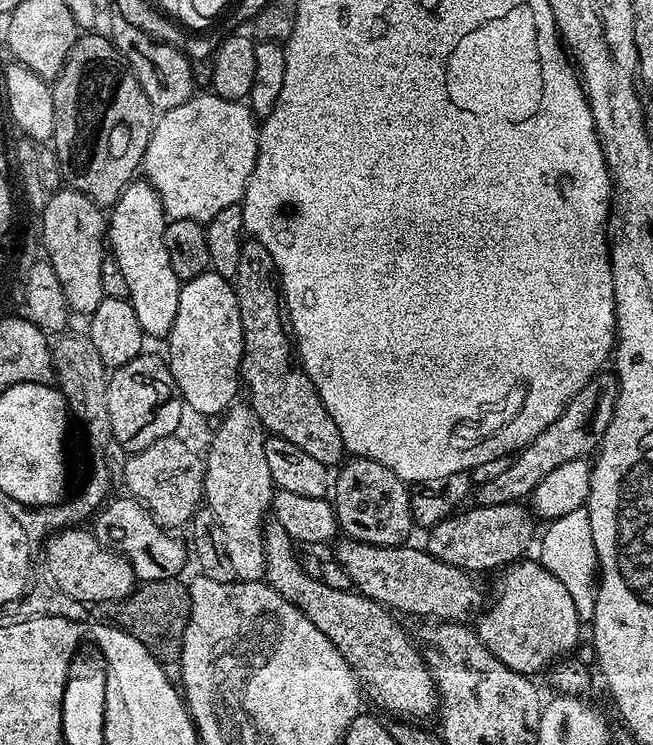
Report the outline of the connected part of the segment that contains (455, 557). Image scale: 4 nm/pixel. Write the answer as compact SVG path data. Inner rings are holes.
M519 503L492 507L477 505L472 508L453 514L429 529L428 542L424 546L432 557L455 568L481 574L492 568L498 570L515 563L527 553L525 550L531 546L532 539L533 544L537 539L537 521L533 513Z

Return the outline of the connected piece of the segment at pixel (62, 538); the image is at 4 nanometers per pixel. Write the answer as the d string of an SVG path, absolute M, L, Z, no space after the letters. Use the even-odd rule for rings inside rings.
M73 526L63 528L61 532L56 532L48 537L42 549L42 564L48 567L48 576L51 583L58 590L62 590L70 598L80 600L86 606L95 606L102 602L122 601L137 587L138 581L130 562L125 556L120 556L116 552L111 552L105 548L91 531L87 532L87 527Z

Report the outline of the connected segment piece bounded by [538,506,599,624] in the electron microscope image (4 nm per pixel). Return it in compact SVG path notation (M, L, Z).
M583 506L573 510L562 517L555 518L545 528L547 530L545 534L543 531L539 541L539 544L541 543L539 563L550 570L569 591L581 623L589 623L593 618L596 605L599 560L597 551L594 550L588 509Z

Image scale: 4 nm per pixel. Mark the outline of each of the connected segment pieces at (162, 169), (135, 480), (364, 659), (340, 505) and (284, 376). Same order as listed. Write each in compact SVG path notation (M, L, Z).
M193 94L186 102L182 102L182 106L174 106L174 110L159 113L152 127L152 137L146 146L142 172L158 194L168 220L207 222L214 218L214 214L226 210L226 206L240 204L256 165L260 129L251 108L239 100L207 95Z
M173 434L146 446L141 452L131 453L127 459L124 464L124 484L128 487L127 495L138 501L163 528L180 530L176 528L182 527L183 524L185 527L204 500L204 460L201 453L192 447L187 439L181 439L180 436Z
M274 518L264 521L262 546L266 546L266 583L282 594L286 602L302 610L302 614L306 614L306 618L310 618L310 622L314 622L314 626L318 626L318 630L322 630L322 634L334 642L338 654L346 658L367 695L369 692L390 715L398 716L394 718L422 722L420 720L427 716L437 715L436 684L428 664L424 661L421 649L414 640L412 645L407 630L396 621L399 619L389 609L355 590L334 590L321 580L310 578L310 574L306 574L300 565L297 545L290 534L286 534L282 522Z
M351 457L340 467L332 486L333 508L341 533L347 538L368 545L399 547L411 531L411 493L407 483L398 478L389 467L364 457Z
M251 238L245 239L234 287L244 335L244 357L240 363L242 384L252 395L250 407L262 422L265 433L294 442L294 446L326 466L339 465L346 456L342 434L338 426L334 426L334 418L330 418L330 410L326 410L314 382L310 382L298 363L288 305L284 303L278 273L266 246Z

